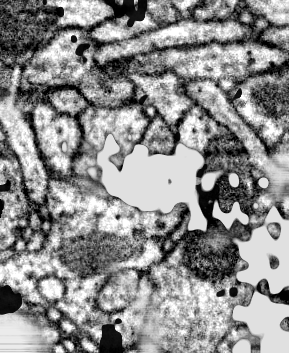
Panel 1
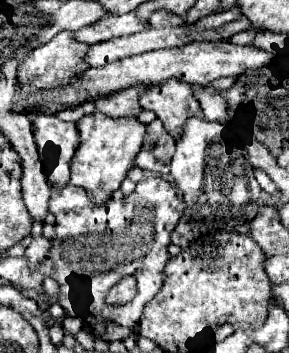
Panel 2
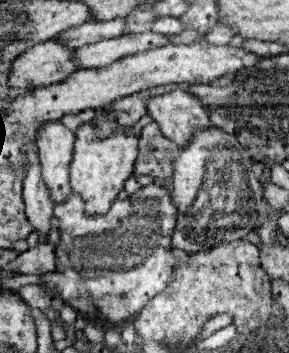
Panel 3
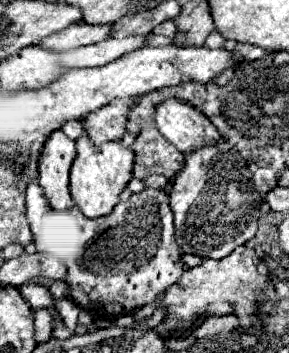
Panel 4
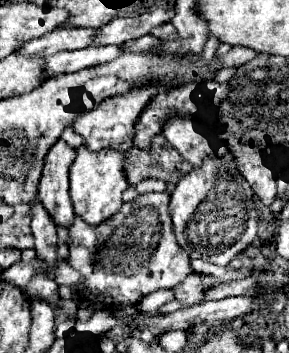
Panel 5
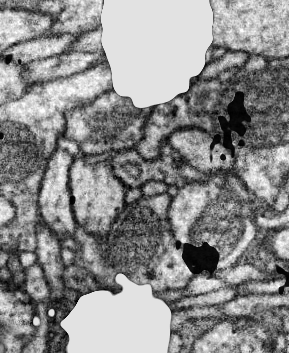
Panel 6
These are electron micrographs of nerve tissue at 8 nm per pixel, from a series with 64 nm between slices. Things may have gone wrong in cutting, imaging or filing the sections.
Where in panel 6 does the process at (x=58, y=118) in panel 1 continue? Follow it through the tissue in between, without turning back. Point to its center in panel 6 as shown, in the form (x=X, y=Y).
(x=54, y=202)

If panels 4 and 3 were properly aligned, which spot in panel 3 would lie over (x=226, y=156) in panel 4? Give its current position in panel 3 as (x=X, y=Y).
(x=226, y=156)

